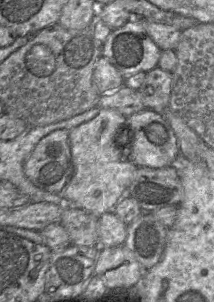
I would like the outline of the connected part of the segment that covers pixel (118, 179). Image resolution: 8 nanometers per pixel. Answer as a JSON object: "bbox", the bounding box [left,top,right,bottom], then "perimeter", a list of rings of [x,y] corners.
{"bbox":[61,109,137,217],"perimeter":[[[101,109],[90,121],[80,124],[69,131],[69,146],[73,173],[61,193],[64,200],[73,206],[99,217],[113,211],[119,200],[127,194],[134,179],[137,166],[120,151],[115,136],[122,144],[121,130],[127,117],[115,109]]]}

